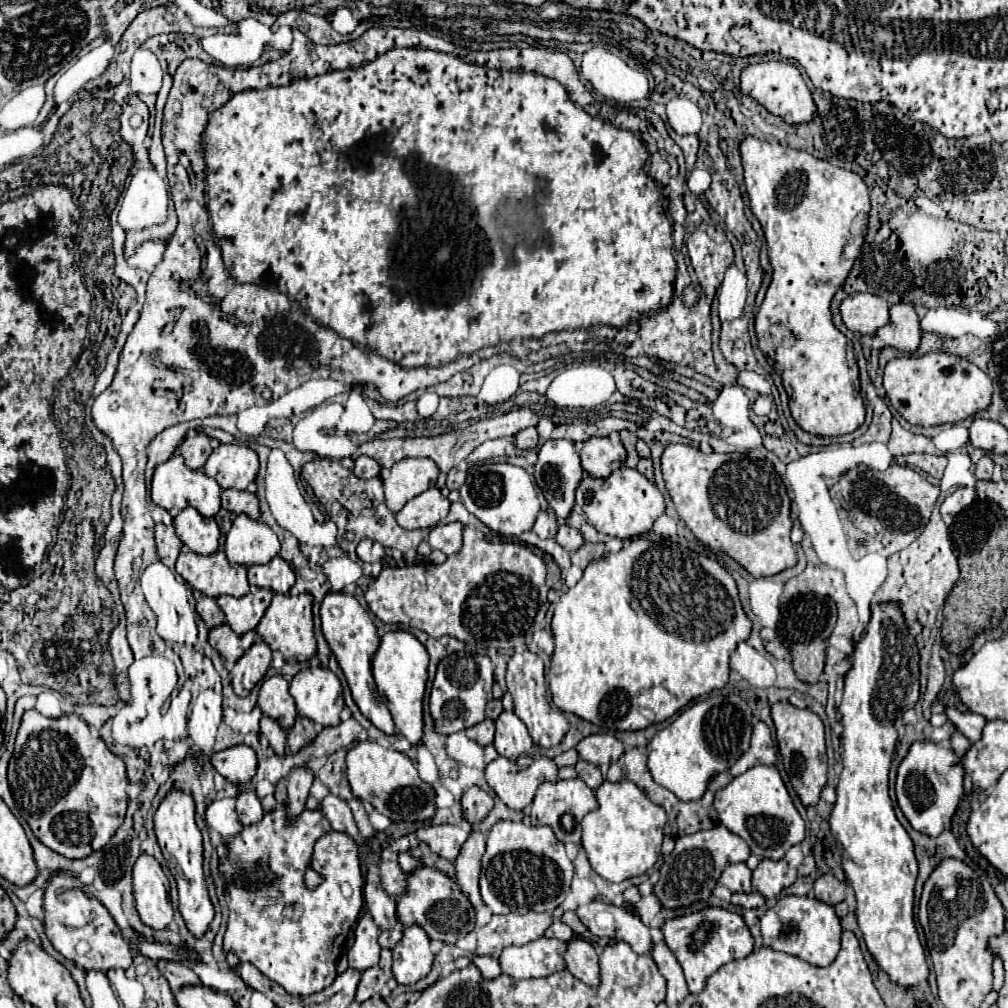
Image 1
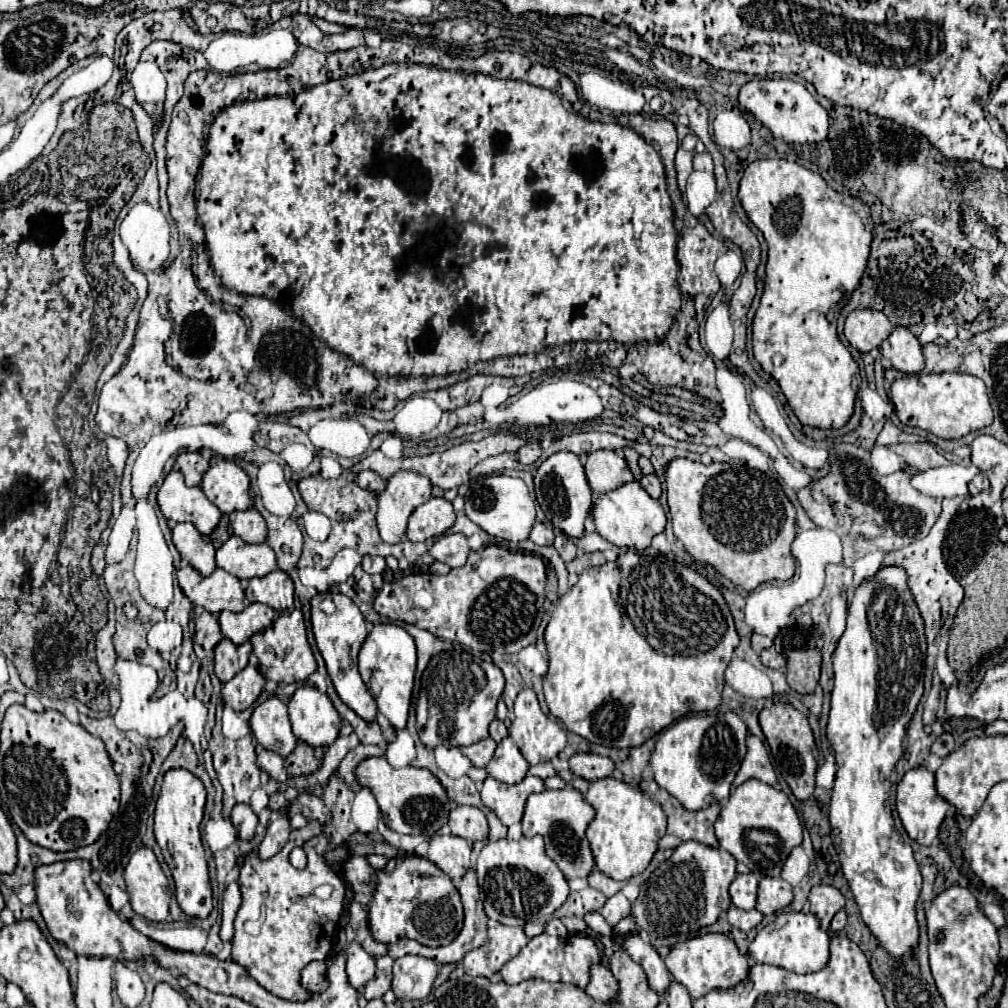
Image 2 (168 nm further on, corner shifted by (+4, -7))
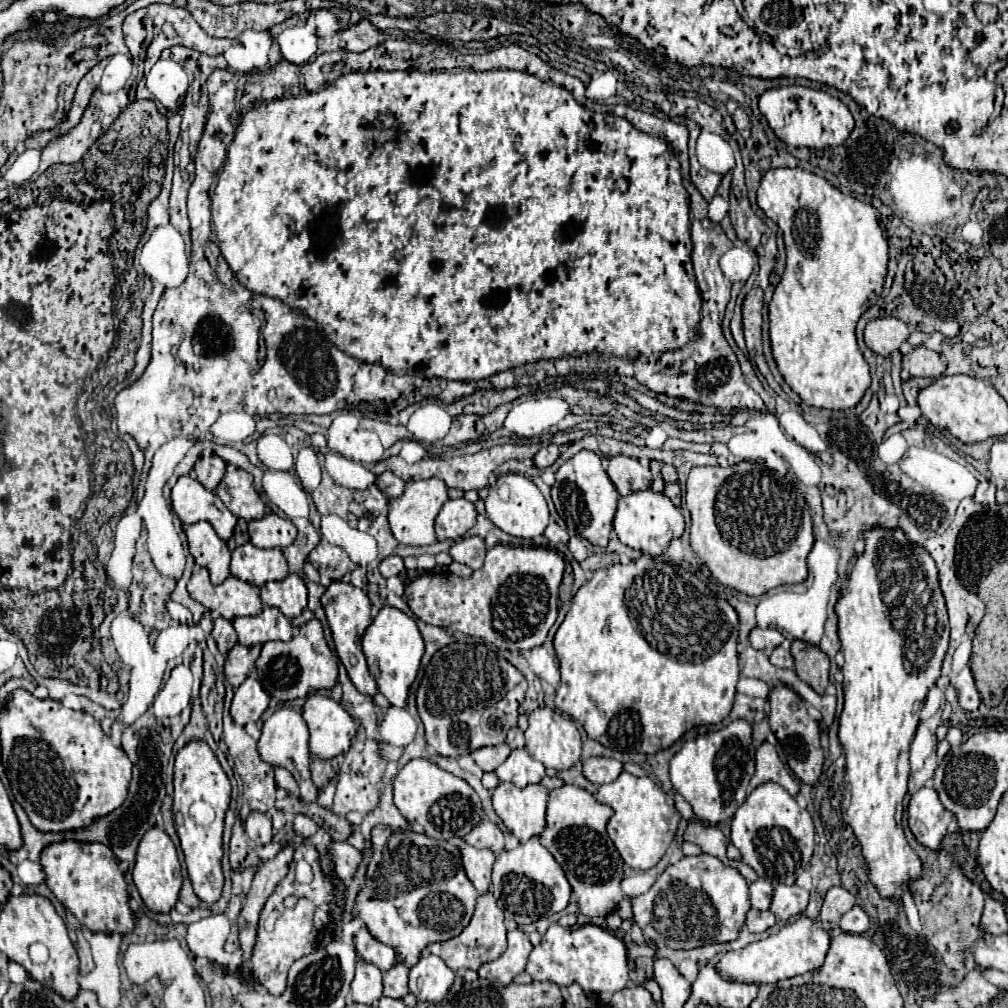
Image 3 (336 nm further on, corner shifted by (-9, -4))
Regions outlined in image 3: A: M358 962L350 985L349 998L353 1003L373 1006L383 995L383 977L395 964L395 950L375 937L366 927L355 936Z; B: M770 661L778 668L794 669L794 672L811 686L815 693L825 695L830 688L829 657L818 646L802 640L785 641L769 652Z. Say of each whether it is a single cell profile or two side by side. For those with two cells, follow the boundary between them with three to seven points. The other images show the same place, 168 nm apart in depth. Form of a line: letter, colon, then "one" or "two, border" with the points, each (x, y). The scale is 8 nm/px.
A: two, border (358, 959), (372, 963), (381, 973)
B: two, border (791, 640), (789, 651), (793, 658), (794, 668)

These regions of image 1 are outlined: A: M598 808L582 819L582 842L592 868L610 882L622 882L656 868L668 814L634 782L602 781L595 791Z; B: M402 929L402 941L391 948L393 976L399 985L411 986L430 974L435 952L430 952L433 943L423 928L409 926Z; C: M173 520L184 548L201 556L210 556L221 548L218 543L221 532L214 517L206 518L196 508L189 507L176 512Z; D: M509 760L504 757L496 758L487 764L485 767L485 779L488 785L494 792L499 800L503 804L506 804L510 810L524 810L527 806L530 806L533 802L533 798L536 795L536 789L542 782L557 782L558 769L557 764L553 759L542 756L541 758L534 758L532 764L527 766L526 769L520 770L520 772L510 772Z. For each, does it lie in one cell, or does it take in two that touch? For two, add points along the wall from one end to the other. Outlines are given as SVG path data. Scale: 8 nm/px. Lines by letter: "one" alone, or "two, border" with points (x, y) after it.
A: one
B: one
C: one
D: one

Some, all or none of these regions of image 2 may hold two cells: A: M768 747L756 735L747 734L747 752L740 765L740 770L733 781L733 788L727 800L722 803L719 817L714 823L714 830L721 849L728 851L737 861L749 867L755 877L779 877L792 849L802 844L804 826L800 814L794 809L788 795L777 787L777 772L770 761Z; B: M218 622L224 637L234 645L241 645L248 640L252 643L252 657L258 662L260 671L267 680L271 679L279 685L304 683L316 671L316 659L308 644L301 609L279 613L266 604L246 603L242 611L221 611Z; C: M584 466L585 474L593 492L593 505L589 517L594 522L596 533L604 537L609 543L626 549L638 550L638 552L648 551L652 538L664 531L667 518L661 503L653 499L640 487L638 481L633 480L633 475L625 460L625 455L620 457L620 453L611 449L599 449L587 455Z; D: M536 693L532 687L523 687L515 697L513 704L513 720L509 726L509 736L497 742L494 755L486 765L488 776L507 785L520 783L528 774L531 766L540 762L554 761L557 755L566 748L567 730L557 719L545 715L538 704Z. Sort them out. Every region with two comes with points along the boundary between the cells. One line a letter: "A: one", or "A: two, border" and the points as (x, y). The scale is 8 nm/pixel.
A: two, border (776, 785), (751, 777), (733, 788)
B: two, border (280, 613), (264, 629), (256, 631), (248, 639)
C: two, border (633, 480), (624, 482), (620, 486), (594, 497)
D: two, border (509, 735), (519, 751), (530, 766)

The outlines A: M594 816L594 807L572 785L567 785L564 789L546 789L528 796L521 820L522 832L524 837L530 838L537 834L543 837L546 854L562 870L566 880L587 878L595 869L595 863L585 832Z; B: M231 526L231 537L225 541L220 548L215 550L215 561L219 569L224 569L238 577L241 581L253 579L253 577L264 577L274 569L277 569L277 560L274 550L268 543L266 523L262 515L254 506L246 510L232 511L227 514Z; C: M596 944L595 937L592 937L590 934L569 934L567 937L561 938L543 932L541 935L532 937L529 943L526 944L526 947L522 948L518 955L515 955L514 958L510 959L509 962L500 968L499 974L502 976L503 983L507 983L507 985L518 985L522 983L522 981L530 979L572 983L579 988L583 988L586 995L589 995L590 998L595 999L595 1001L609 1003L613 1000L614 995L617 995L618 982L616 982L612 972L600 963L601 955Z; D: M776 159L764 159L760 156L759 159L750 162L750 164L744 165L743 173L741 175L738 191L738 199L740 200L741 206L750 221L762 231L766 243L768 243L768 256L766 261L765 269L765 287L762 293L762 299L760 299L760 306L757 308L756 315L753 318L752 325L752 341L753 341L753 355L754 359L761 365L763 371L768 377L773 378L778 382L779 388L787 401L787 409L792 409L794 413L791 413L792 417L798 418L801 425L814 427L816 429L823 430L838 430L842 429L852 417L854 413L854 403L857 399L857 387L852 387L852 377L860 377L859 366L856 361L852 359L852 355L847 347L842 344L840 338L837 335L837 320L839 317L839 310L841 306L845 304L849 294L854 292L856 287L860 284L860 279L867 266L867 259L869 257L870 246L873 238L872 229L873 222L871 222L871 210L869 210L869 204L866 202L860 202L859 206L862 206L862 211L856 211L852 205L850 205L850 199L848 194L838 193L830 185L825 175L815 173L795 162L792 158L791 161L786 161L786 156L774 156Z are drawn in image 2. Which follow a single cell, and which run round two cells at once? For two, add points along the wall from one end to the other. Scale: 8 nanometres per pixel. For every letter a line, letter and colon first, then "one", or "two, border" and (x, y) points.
A: one
B: two, border (232, 533), (241, 536), (247, 542), (264, 542)
C: two, border (599, 962), (595, 962), (589, 968), (588, 981), (582, 987)
D: one

